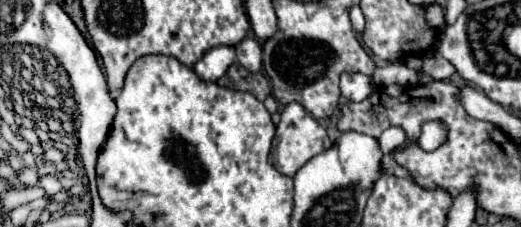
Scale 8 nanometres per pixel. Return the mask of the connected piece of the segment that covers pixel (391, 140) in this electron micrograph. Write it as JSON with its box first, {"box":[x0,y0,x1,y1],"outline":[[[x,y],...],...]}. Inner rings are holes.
{"box":[380,126,406,170],"outline":[[[390,126],[380,134],[380,146],[384,146],[384,170],[388,170],[392,158],[390,158],[390,150],[400,146],[406,140],[406,132],[398,126]]]}

